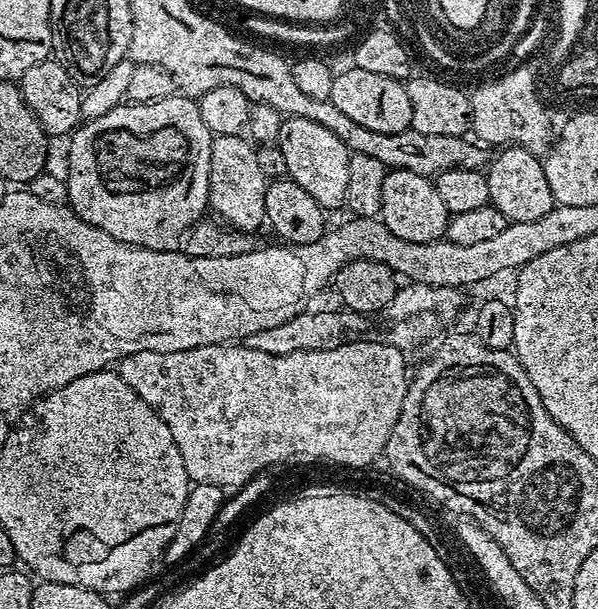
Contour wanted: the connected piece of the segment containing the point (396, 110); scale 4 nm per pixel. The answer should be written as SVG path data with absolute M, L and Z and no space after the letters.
M347 66L347 71L339 70L332 81L330 102L340 109L356 125L372 129L375 133L400 133L411 130L412 101L408 101L406 84L403 80L392 77L380 77L380 73L368 73L368 69Z

